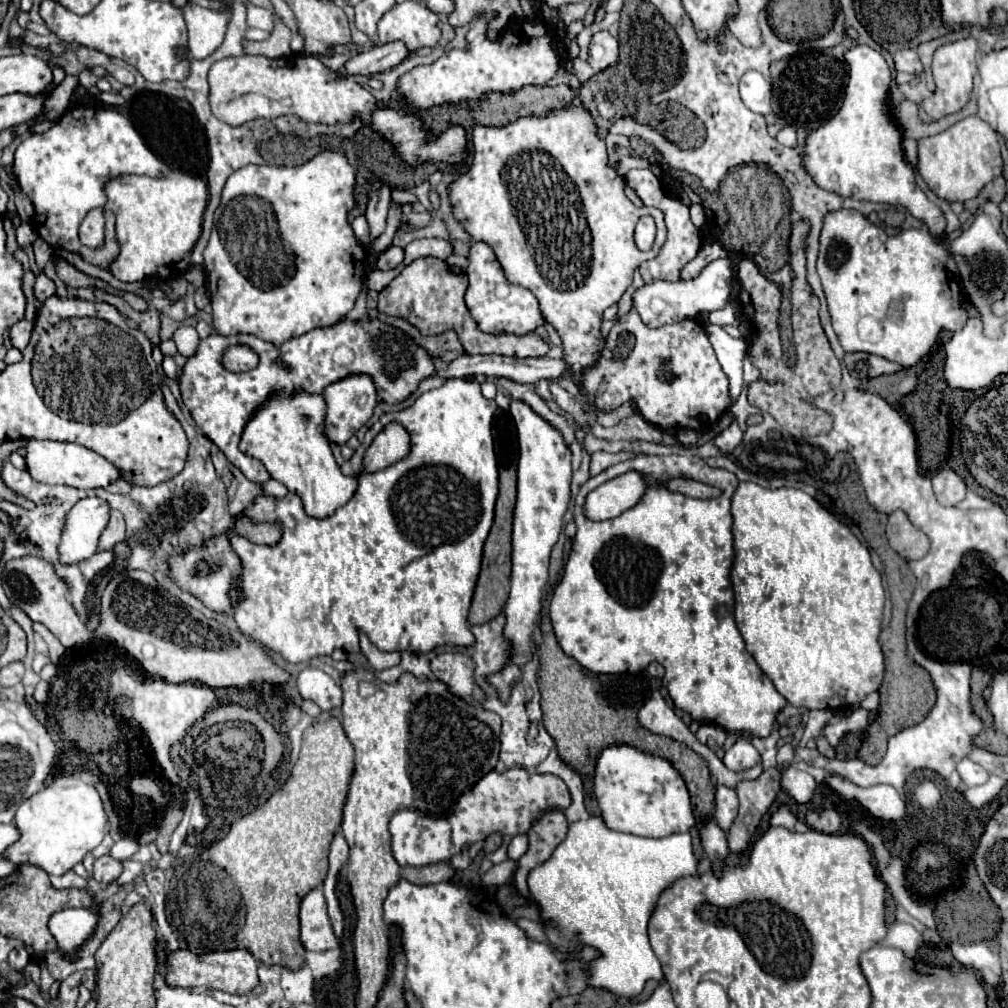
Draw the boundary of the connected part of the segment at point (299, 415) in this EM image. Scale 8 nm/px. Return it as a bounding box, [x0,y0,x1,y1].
[239,388,358,518]

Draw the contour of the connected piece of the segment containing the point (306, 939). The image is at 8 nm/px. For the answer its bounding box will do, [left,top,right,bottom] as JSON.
[301,888,339,950]

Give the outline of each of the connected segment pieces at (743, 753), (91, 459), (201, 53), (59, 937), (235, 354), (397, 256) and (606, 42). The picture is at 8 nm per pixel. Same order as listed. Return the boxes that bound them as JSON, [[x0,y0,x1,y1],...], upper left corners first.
[[723,738,761,770],[27,440,119,488],[183,4,231,58],[49,908,99,954],[223,344,258,372],[377,246,403,270],[587,30,617,72]]

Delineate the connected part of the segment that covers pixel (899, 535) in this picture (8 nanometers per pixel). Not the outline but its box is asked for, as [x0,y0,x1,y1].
[887,510,929,560]

